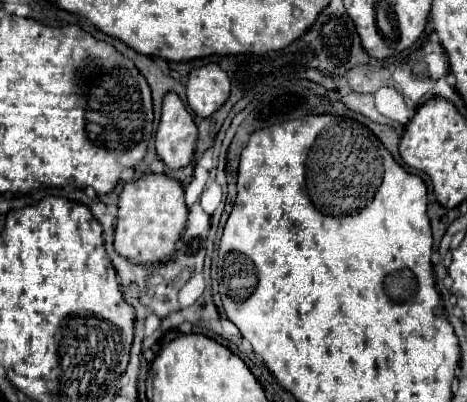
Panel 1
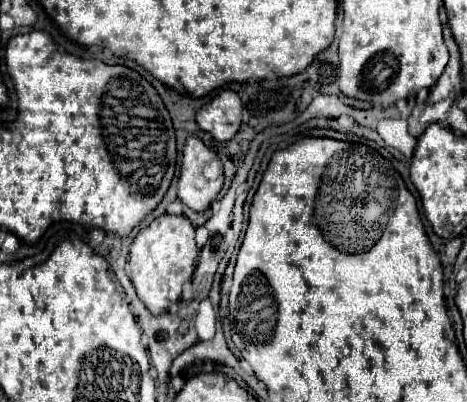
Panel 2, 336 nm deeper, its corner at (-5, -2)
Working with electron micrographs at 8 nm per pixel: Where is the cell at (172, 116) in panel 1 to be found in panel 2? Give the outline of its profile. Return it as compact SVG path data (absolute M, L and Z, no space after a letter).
M188 135L182 151L178 199L194 211L204 211L222 189L222 165L218 155L196 135Z

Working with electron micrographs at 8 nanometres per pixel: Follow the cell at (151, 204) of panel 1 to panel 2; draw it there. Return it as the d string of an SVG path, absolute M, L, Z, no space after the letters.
M164 213L138 231L136 239L130 245L130 279L138 297L154 315L164 313L178 303L182 285L192 279L196 257L198 247L194 241L194 225L184 215Z

